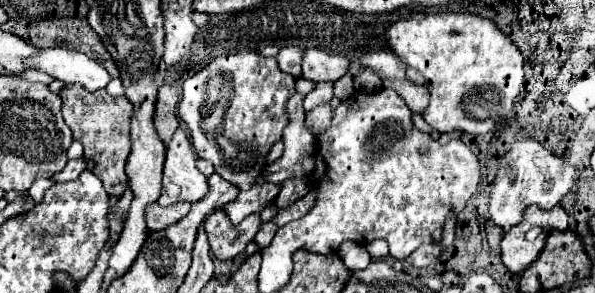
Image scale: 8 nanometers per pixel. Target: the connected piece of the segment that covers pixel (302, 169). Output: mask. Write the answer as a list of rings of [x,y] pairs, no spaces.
[[[294,94],[288,100],[288,124],[284,128],[284,154],[280,160],[272,162],[264,168],[262,180],[282,184],[294,176],[310,176],[314,168],[316,142],[314,134],[306,128],[306,112],[302,108],[302,94]]]

